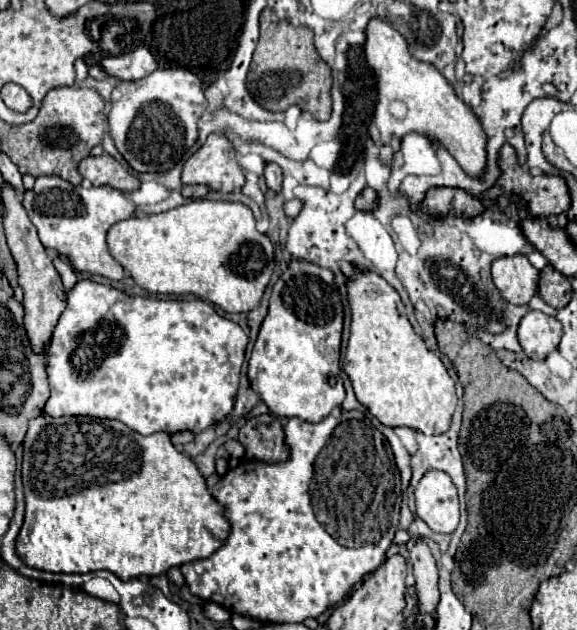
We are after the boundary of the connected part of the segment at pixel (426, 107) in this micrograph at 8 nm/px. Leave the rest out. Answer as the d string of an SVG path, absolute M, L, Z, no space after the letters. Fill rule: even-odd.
M371 18L365 34L367 64L375 70L379 88L375 126L379 130L381 162L391 164L395 152L393 144L397 144L405 134L417 132L437 140L445 150L449 150L467 176L481 180L487 168L487 134L475 112L455 94L453 86L433 64L411 56L405 38L389 22Z

